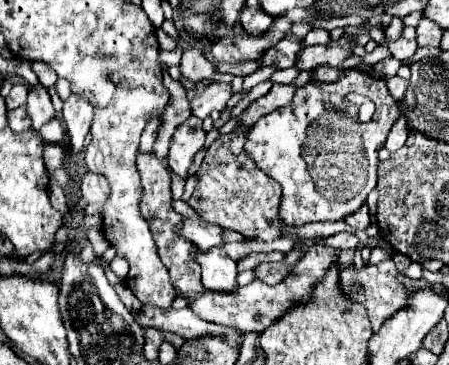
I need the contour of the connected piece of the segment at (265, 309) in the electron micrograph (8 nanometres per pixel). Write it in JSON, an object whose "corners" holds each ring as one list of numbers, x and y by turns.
{"corners":[[313,245,309,251,301,257,299,267,279,285,267,285,263,281,253,281,247,287,239,287,227,293,221,291,205,291,203,295,195,297,189,307,199,315,201,319,217,325,227,325,227,327,237,327,241,333,261,333,265,327,275,323,281,315,281,311,289,311,293,303,307,303,313,295,313,287,317,285,319,279,325,277,325,271,335,265,337,267,337,253,339,249,325,247,325,245]]}

